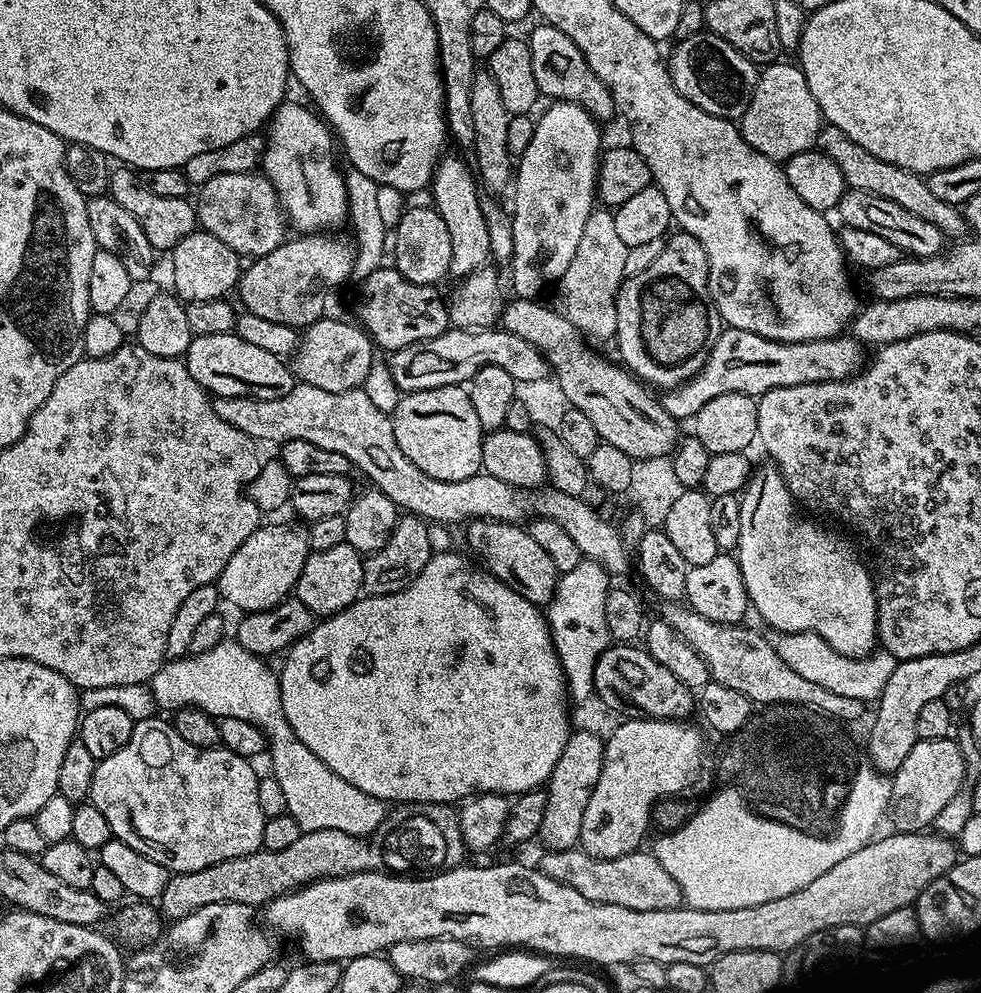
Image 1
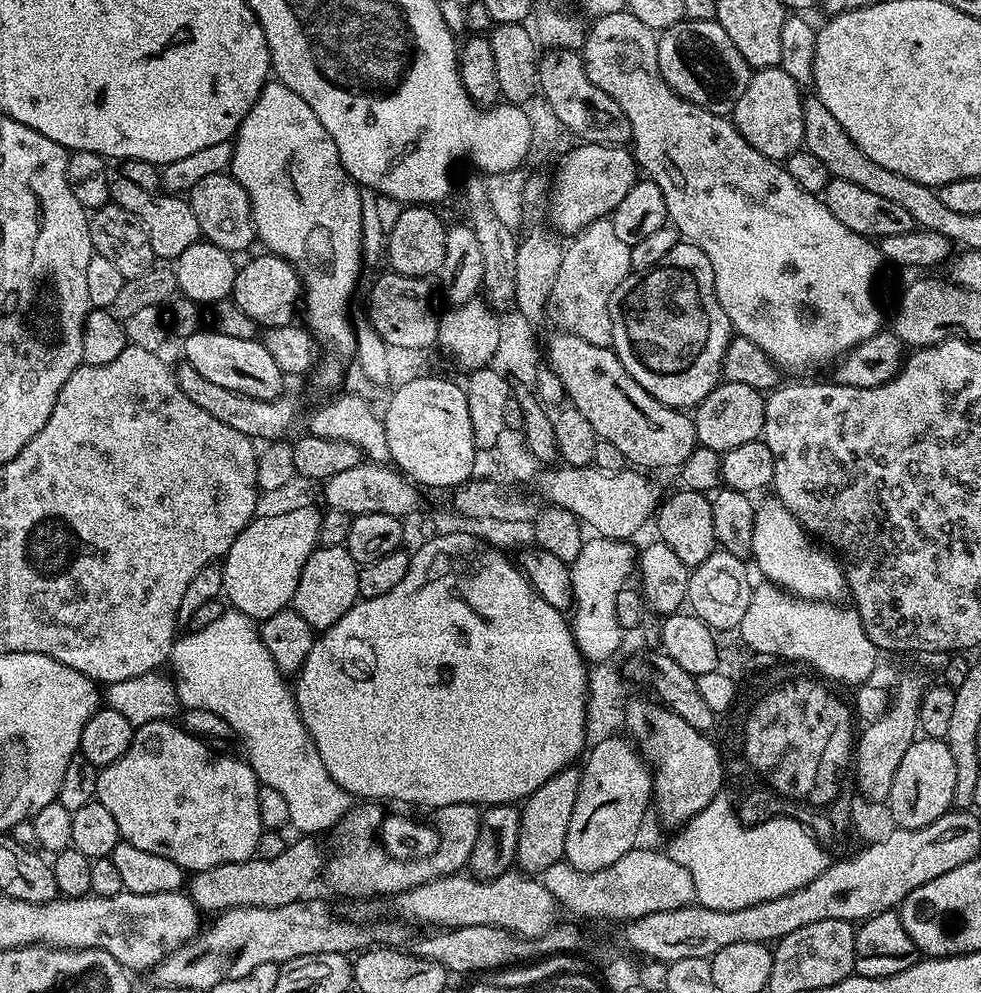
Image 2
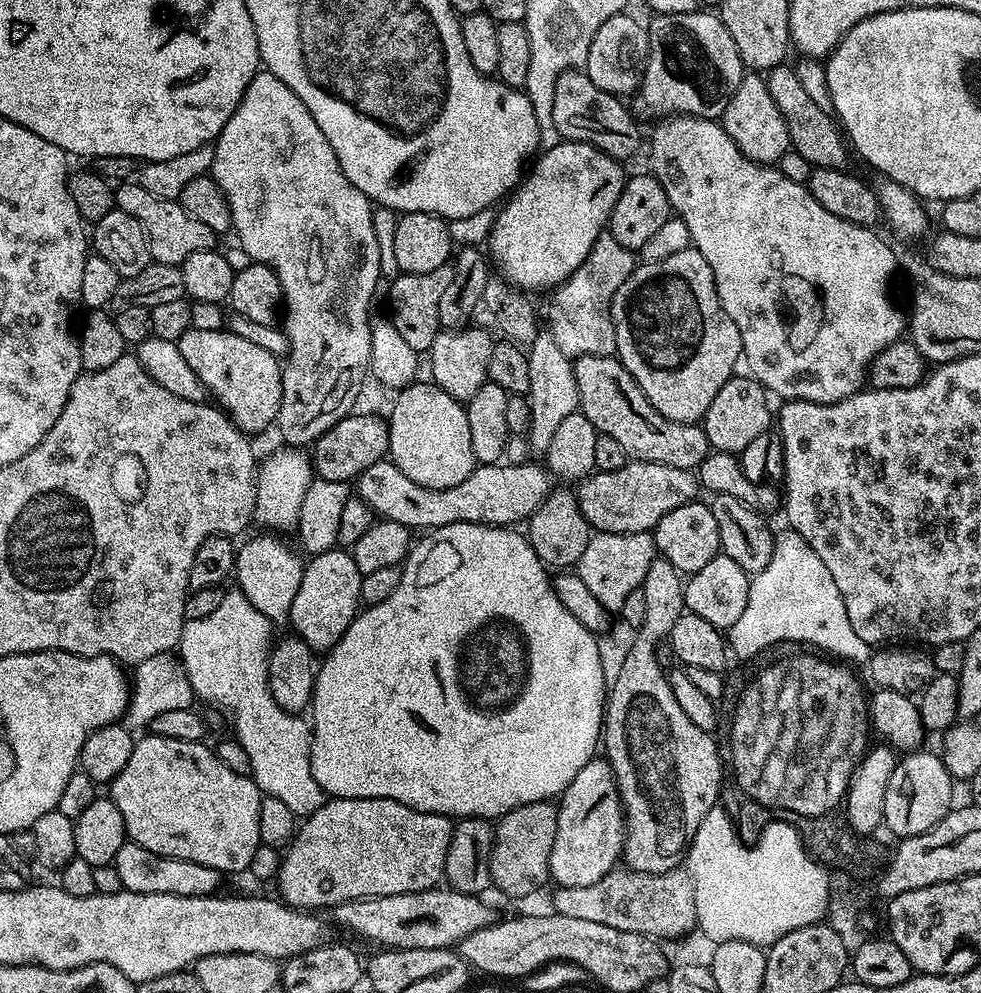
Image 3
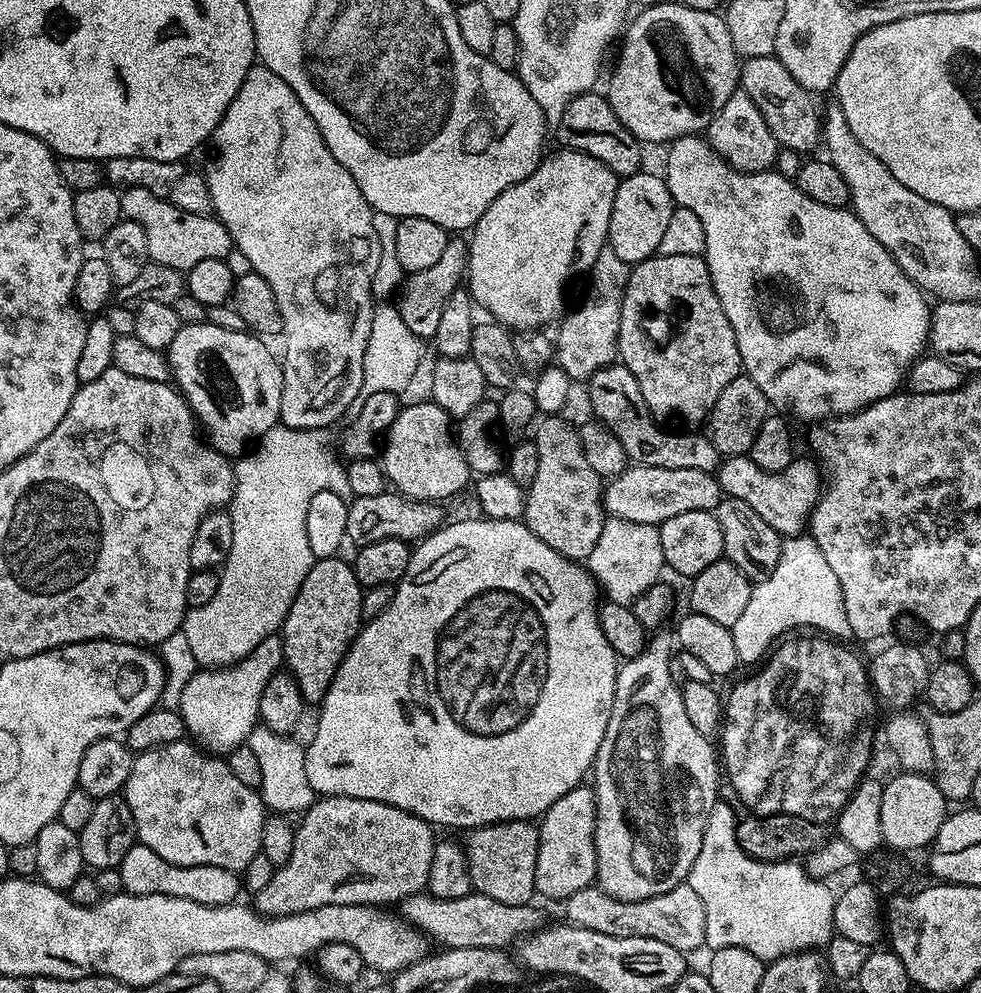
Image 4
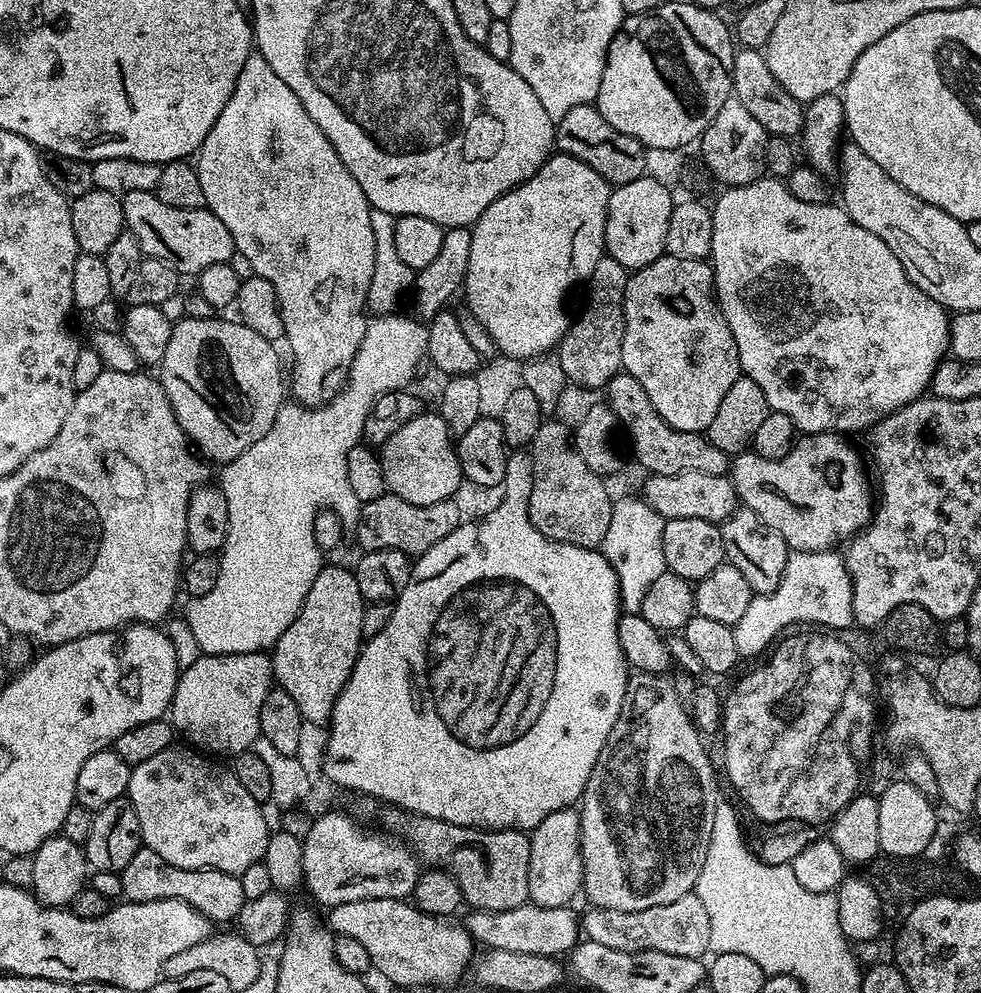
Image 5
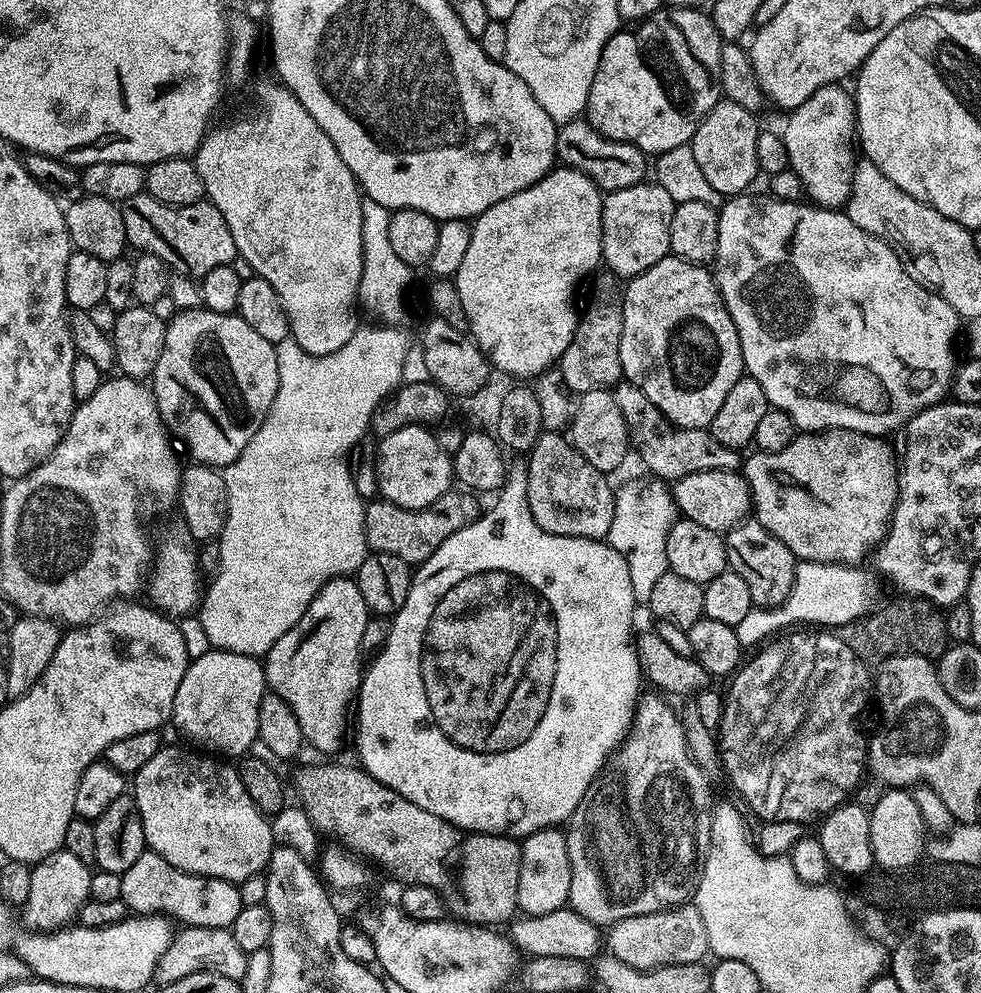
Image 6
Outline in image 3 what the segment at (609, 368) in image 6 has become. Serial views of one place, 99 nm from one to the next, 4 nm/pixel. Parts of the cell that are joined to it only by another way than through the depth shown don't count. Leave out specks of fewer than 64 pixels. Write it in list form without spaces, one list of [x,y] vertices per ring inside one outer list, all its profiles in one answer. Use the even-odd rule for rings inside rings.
[[[605,230],[594,242],[590,254],[566,278],[556,285],[548,304],[548,324],[546,331],[552,335],[558,350],[570,358],[577,356],[616,356],[616,335],[612,321],[612,299],[637,268],[638,260],[633,249],[622,246],[611,231]],[[633,256],[633,257],[632,257]]]

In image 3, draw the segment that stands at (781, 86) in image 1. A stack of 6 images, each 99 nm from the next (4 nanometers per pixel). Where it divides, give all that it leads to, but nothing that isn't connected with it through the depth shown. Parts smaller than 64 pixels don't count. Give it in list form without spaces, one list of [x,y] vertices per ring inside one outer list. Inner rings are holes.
[[[745,74],[738,90],[734,90],[734,98],[726,106],[722,117],[726,134],[738,146],[738,150],[746,158],[759,164],[779,165],[782,157],[792,148],[792,139],[786,126],[786,118],[782,110],[770,98],[767,79],[760,74]]]

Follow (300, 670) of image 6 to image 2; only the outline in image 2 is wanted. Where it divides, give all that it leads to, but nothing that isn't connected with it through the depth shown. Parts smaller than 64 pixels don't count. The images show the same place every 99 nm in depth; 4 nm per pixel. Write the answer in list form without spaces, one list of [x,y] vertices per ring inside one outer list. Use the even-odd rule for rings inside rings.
[[[320,546],[312,552],[306,564],[302,568],[302,574],[298,578],[298,588],[294,591],[291,607],[295,608],[306,622],[314,630],[327,630],[333,628],[361,599],[358,590],[358,574],[360,568],[354,562],[354,558],[347,550],[347,547]]]

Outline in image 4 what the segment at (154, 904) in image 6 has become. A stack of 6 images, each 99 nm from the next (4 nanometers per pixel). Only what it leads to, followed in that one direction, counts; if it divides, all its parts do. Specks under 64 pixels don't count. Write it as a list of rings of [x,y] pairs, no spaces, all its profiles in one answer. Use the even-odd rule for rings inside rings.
[[[139,842],[122,858],[119,870],[124,892],[129,896],[169,896],[186,898],[202,906],[226,906],[237,903],[236,895],[242,892],[241,877],[235,872],[222,870],[222,866],[178,866]]]

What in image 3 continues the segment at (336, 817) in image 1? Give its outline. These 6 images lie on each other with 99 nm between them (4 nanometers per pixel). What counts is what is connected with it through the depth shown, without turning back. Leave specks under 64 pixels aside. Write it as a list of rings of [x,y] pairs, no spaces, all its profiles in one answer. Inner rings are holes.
[[[228,590],[228,591],[225,591],[224,597],[222,598],[222,602],[217,607],[217,609],[214,610],[214,614],[210,614],[210,618],[198,618],[197,620],[184,621],[184,629],[182,630],[182,634],[180,635],[180,642],[178,645],[178,657],[181,663],[184,665],[186,678],[189,679],[190,686],[193,688],[193,694],[195,696],[195,699],[200,702],[201,700],[205,700],[206,703],[213,704],[213,706],[216,708],[225,708],[225,710],[228,711],[228,716],[230,719],[232,719],[232,728],[234,731],[236,731],[236,732],[233,732],[234,738],[236,741],[238,741],[238,743],[240,743],[240,745],[242,746],[242,750],[246,750],[247,756],[250,757],[250,766],[252,767],[251,777],[253,780],[255,780],[256,785],[260,787],[261,793],[263,793],[263,795],[266,795],[266,796],[273,796],[274,798],[278,798],[278,802],[282,802],[284,803],[284,805],[288,807],[288,809],[294,810],[294,814],[296,815],[297,818],[307,818],[307,816],[309,816],[311,812],[313,812],[314,810],[318,810],[324,805],[324,802],[326,799],[326,793],[324,793],[324,791],[322,790],[322,786],[318,786],[318,782],[314,782],[314,774],[310,770],[310,758],[308,756],[312,753],[312,734],[311,734],[309,725],[305,723],[305,721],[303,724],[303,722],[300,721],[303,719],[301,719],[299,715],[287,712],[286,710],[282,710],[278,706],[278,702],[274,702],[274,694],[270,694],[270,686],[268,685],[268,654],[270,651],[270,645],[273,643],[273,640],[274,640],[274,635],[272,636],[272,628],[274,628],[273,621],[269,620],[266,614],[259,613],[258,610],[256,610],[254,606],[250,604],[250,602],[246,599],[246,597],[244,597],[241,591],[233,590],[233,592],[231,592],[231,590]]]

